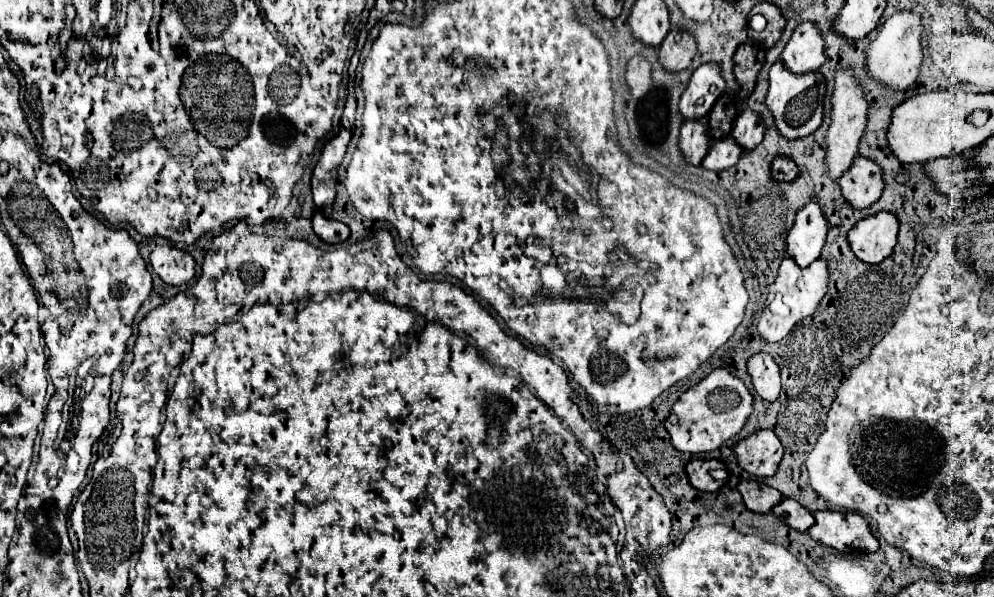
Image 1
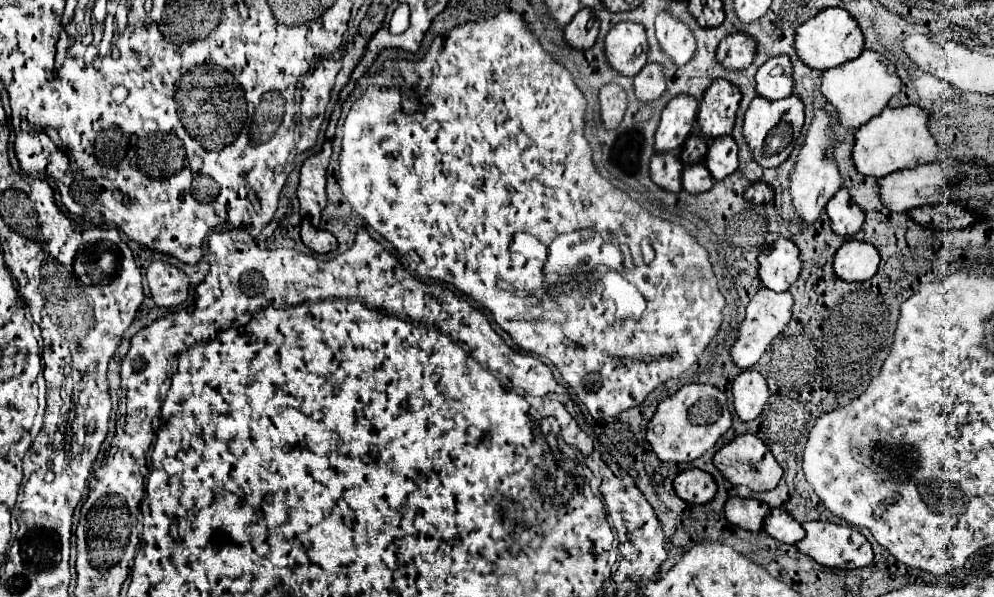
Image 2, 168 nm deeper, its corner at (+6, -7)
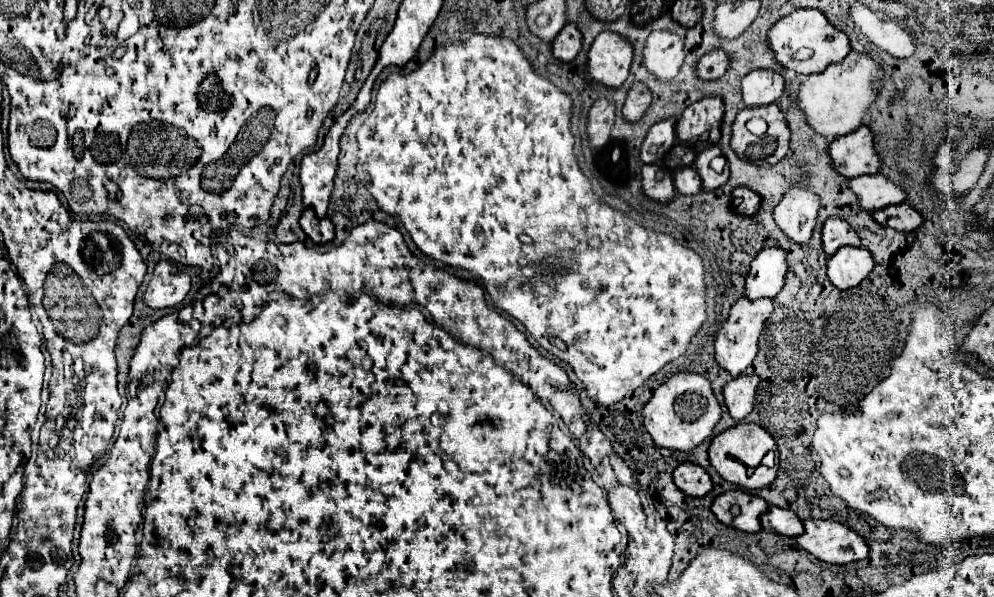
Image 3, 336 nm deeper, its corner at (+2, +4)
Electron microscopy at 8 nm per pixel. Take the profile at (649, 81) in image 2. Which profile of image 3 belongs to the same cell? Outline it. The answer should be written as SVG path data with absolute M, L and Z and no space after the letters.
M634 82L632 88L628 90L628 98L622 108L622 114L630 122L640 120L650 104L652 104L652 92L648 90L648 86L644 82Z

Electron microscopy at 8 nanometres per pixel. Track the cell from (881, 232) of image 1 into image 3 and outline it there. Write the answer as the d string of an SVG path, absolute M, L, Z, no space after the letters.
M840 248L832 258L828 258L828 278L830 282L840 288L854 288L858 286L874 268L872 252L866 248Z

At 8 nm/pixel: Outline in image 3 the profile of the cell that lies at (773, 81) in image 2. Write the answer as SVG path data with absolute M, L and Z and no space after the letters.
M756 70L742 78L742 94L746 106L764 106L776 102L784 94L784 78L776 70Z

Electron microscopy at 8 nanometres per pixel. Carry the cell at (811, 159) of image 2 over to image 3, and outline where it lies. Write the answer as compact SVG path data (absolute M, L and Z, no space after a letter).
M802 164L802 170L804 172L796 180L796 184L784 194L780 204L774 208L776 224L790 240L798 244L804 244L810 240L812 230L816 226L818 208L820 208L818 196L814 196L814 192L810 192L810 186L808 186L810 182L810 176L806 174L808 164Z

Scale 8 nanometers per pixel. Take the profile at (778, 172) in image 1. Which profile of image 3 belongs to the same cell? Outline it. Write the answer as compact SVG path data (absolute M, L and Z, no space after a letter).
M736 188L732 192L732 204L734 204L736 212L752 216L760 208L760 194L756 194L754 190L748 190L748 188Z

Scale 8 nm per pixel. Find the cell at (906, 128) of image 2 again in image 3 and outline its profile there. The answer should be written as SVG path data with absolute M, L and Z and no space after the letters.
M860 126L850 136L840 136L830 144L830 156L840 174L854 178L862 174L876 174L882 166L882 156L876 150L874 132Z

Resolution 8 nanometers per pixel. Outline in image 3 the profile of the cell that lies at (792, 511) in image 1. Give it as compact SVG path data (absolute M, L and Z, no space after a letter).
M768 506L768 512L762 514L762 526L770 532L778 532L790 538L804 532L802 520L792 510L776 508L776 506Z

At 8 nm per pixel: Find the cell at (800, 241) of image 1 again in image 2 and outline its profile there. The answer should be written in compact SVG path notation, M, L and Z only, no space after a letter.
M780 237L758 255L758 277L764 289L784 293L800 275L798 247L794 241Z

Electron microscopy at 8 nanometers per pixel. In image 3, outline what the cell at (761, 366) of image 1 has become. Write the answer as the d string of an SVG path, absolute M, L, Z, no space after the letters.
M742 374L724 386L722 390L724 402L732 418L744 420L752 412L758 384L760 384L758 374Z

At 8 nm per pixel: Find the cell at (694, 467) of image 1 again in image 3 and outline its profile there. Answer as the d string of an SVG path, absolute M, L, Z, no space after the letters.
M684 462L674 470L674 484L690 496L706 496L712 490L708 472L692 462Z

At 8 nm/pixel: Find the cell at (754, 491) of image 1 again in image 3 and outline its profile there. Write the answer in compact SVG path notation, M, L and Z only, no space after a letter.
M746 490L724 492L712 502L712 512L722 524L744 532L758 532L762 528L760 516L766 512L766 508L768 504L762 502L760 496Z

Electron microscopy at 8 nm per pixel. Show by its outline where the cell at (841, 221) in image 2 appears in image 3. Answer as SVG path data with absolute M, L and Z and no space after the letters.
M832 216L830 220L824 222L822 228L822 242L824 242L824 250L826 254L834 254L840 246L860 246L858 234L854 234L854 228L850 228L850 224L846 224L846 220Z

